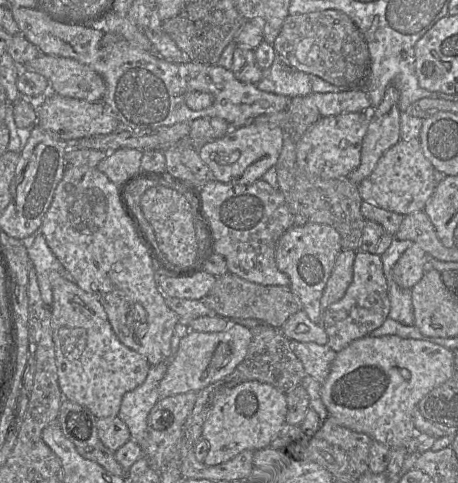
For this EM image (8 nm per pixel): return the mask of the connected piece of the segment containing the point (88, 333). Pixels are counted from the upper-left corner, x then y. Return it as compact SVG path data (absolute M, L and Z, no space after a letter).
M54 276L51 286L52 333L63 399L86 407L96 418L115 417L125 393L145 381L151 365L143 355L120 342L95 296L62 276Z

